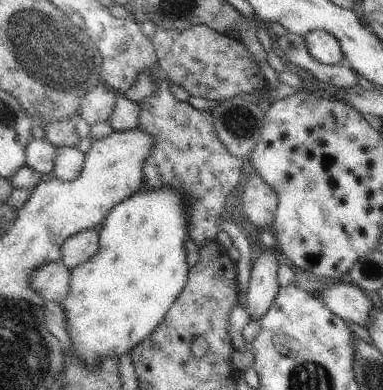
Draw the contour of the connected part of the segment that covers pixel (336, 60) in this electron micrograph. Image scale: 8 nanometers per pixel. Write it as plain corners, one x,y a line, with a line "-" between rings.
315,29
304,37
308,55
318,63
332,65
345,63
339,41
327,31

